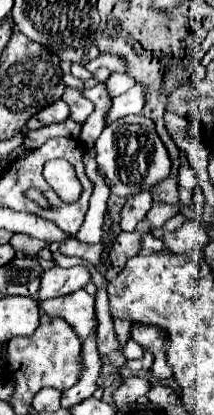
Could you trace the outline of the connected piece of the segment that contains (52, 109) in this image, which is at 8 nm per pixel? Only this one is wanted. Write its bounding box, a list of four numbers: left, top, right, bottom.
[27,101,69,129]

